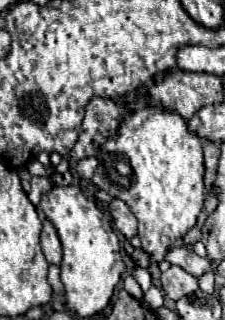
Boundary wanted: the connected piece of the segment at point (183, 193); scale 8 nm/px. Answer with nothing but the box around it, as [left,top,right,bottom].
[91,106,203,262]

